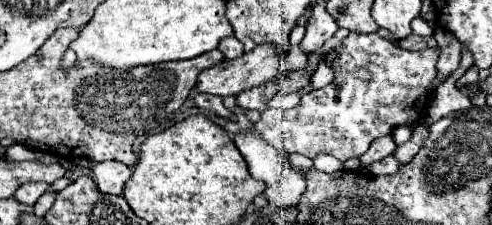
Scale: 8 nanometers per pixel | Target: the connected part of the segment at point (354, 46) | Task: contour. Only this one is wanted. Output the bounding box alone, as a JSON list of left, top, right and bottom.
[254,34,440,162]

